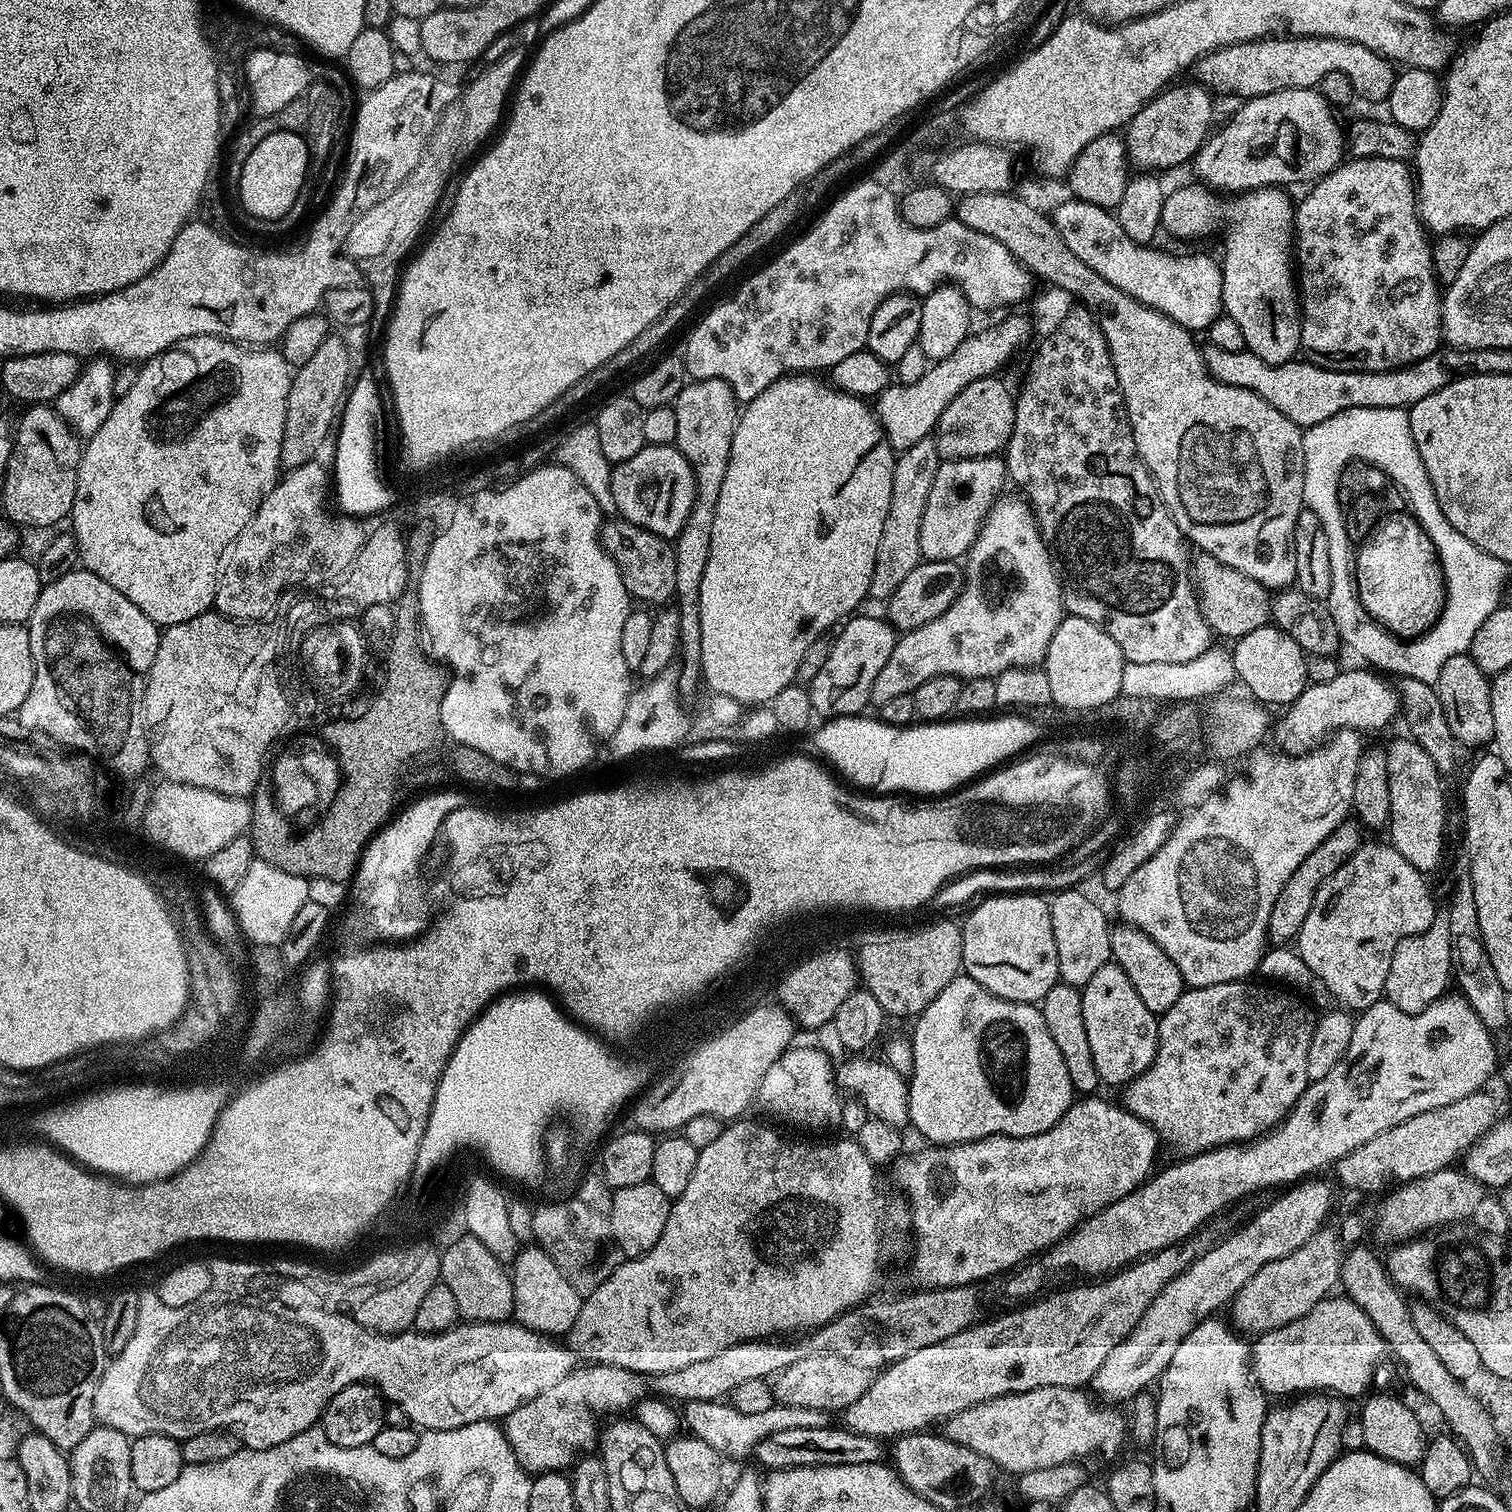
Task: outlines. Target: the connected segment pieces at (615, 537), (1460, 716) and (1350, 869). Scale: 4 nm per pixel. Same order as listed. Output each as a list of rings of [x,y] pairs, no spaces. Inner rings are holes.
[[[612,518],[601,529],[601,543],[618,566],[622,582],[633,601],[641,600],[644,606],[664,606],[675,597],[678,577],[674,567],[674,547],[669,541],[642,526],[634,526],[634,522]]]
[[[1470,654],[1449,658],[1446,666],[1442,666],[1442,674],[1438,674],[1438,682],[1434,686],[1438,701],[1442,704],[1442,710],[1446,714],[1447,725],[1458,745],[1465,748],[1478,748],[1482,744],[1491,745],[1494,740],[1494,713],[1491,709],[1491,683],[1489,673],[1483,672],[1474,662]]]
[[[1364,842],[1342,867],[1322,882],[1314,894],[1314,906],[1310,906],[1306,922],[1298,930],[1294,948],[1314,975],[1326,982],[1326,990],[1330,990],[1337,1005],[1363,1010],[1382,999],[1394,948],[1402,938],[1422,934],[1434,920],[1438,904],[1432,901],[1432,892],[1424,880],[1427,880],[1425,873],[1415,869],[1390,843]]]

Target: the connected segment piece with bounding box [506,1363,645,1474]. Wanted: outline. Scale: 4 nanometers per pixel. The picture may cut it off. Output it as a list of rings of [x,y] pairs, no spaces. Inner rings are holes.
[[[597,1364],[579,1367],[568,1375],[558,1386],[554,1386],[548,1392],[542,1393],[538,1398],[518,1406],[506,1417],[506,1435],[518,1462],[529,1474],[539,1474],[547,1471],[559,1471],[569,1467],[577,1459],[581,1450],[597,1443],[598,1423],[592,1417],[592,1408],[596,1412],[612,1412],[608,1414],[620,1414],[623,1408],[631,1409],[636,1401],[645,1395],[644,1384],[635,1372],[628,1372],[625,1368],[613,1368],[609,1364]]]

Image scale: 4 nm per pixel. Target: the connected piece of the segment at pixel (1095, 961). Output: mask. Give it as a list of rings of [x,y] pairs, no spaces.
[[[1069,890],[1055,893],[1051,897],[1050,926],[1054,926],[1054,946],[1058,946],[1058,970],[1060,980],[1083,989],[1090,977],[1112,960],[1110,950],[1110,923],[1104,912],[1083,890]]]

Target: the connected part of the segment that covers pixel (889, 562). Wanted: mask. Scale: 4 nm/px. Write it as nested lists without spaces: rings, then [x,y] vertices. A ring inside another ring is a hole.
[[[932,438],[914,442],[914,446],[897,455],[890,510],[886,510],[886,526],[882,526],[882,542],[878,542],[874,574],[870,578],[868,596],[871,599],[887,602],[906,579],[906,574],[922,563],[922,514],[926,514],[926,498],[930,498],[930,486],[934,486],[934,474],[938,474],[941,463],[938,446]]]

